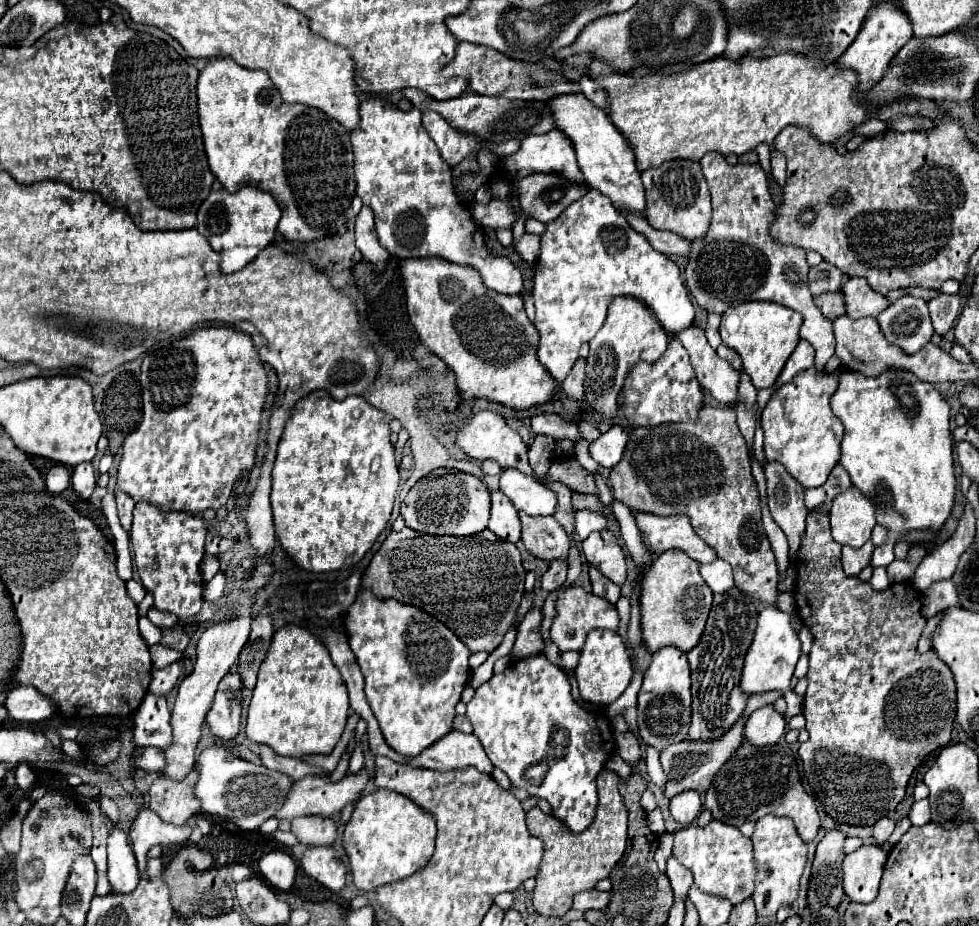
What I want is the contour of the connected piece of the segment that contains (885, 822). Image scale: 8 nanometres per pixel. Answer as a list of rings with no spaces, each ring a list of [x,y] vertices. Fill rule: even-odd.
[[[880,818],[872,828],[874,828],[874,838],[876,838],[876,842],[878,842],[878,844],[884,844],[884,842],[890,838],[892,830],[894,830],[894,822],[892,822],[890,818]]]

